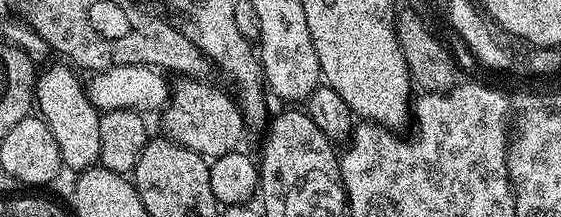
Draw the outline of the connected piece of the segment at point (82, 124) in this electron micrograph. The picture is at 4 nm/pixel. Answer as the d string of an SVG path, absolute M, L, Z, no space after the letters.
M67 64L51 65L47 66L49 69L45 73L43 70L39 74L36 82L35 108L58 142L63 168L76 169L75 171L91 169L100 160L98 123L101 112L88 98L85 82L82 79L80 82L81 74L75 68Z

